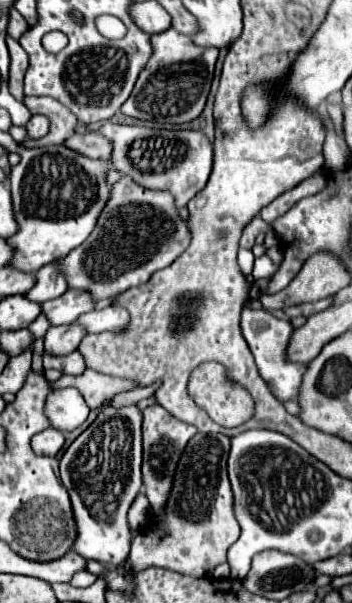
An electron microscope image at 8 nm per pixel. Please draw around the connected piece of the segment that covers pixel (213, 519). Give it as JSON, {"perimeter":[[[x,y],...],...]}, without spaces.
{"perimeter":[[[195,434],[177,466],[171,498],[165,508],[165,522],[161,528],[143,528],[131,544],[125,562],[127,572],[139,572],[149,566],[171,568],[191,576],[211,576],[213,568],[225,560],[229,546],[239,538],[239,524],[235,520],[235,504],[231,484],[227,480],[229,438],[225,434]]]}

